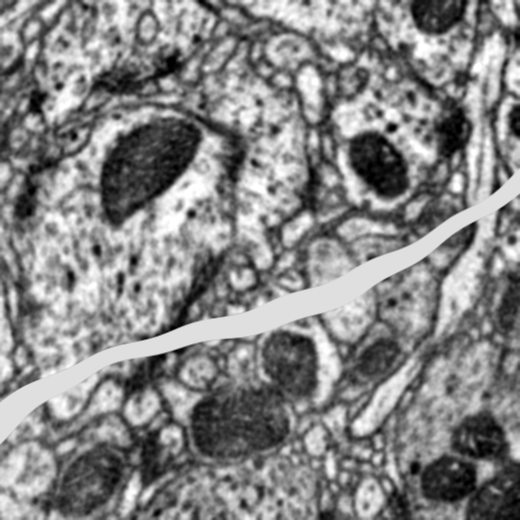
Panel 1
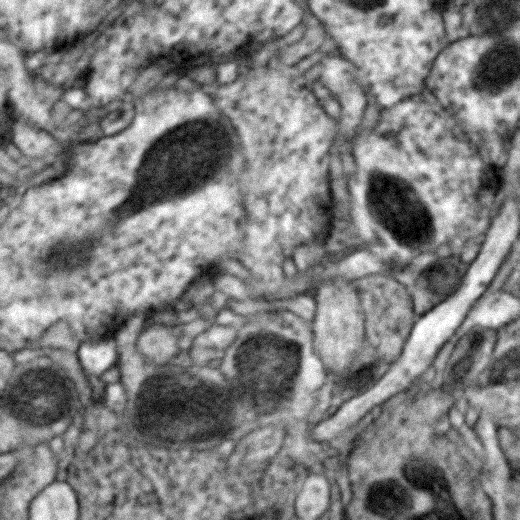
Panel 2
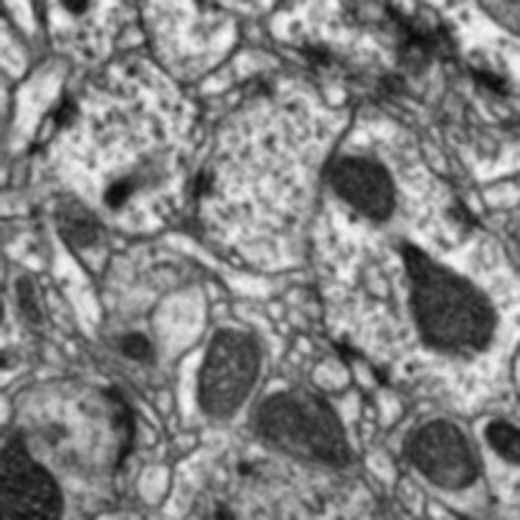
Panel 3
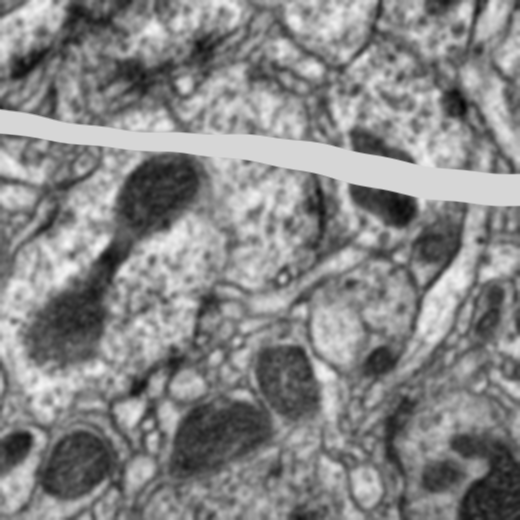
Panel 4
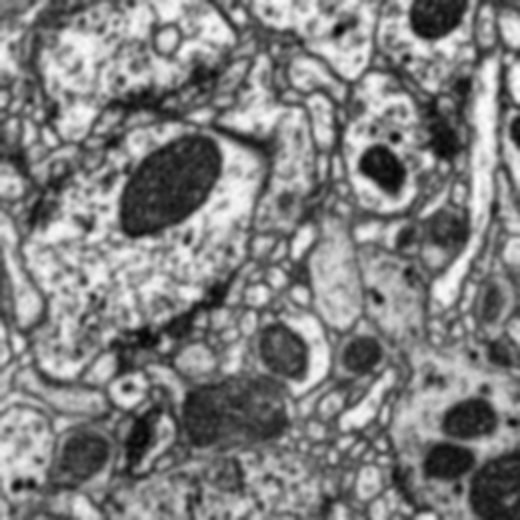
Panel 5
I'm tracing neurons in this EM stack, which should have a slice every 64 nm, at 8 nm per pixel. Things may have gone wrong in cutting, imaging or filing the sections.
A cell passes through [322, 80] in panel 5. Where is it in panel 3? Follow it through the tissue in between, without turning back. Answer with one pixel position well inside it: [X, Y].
[247, 64]

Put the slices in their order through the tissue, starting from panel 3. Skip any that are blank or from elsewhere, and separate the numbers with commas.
3, 4, 2, 1, 5

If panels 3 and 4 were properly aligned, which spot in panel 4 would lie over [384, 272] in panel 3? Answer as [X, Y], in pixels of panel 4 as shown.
[134, 283]

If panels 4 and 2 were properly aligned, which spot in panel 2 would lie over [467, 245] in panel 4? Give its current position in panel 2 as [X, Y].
[467, 285]

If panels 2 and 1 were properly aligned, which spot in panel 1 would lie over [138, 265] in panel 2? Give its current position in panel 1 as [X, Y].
[143, 290]

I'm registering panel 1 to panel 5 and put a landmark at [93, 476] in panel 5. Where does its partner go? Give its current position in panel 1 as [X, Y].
[103, 501]

